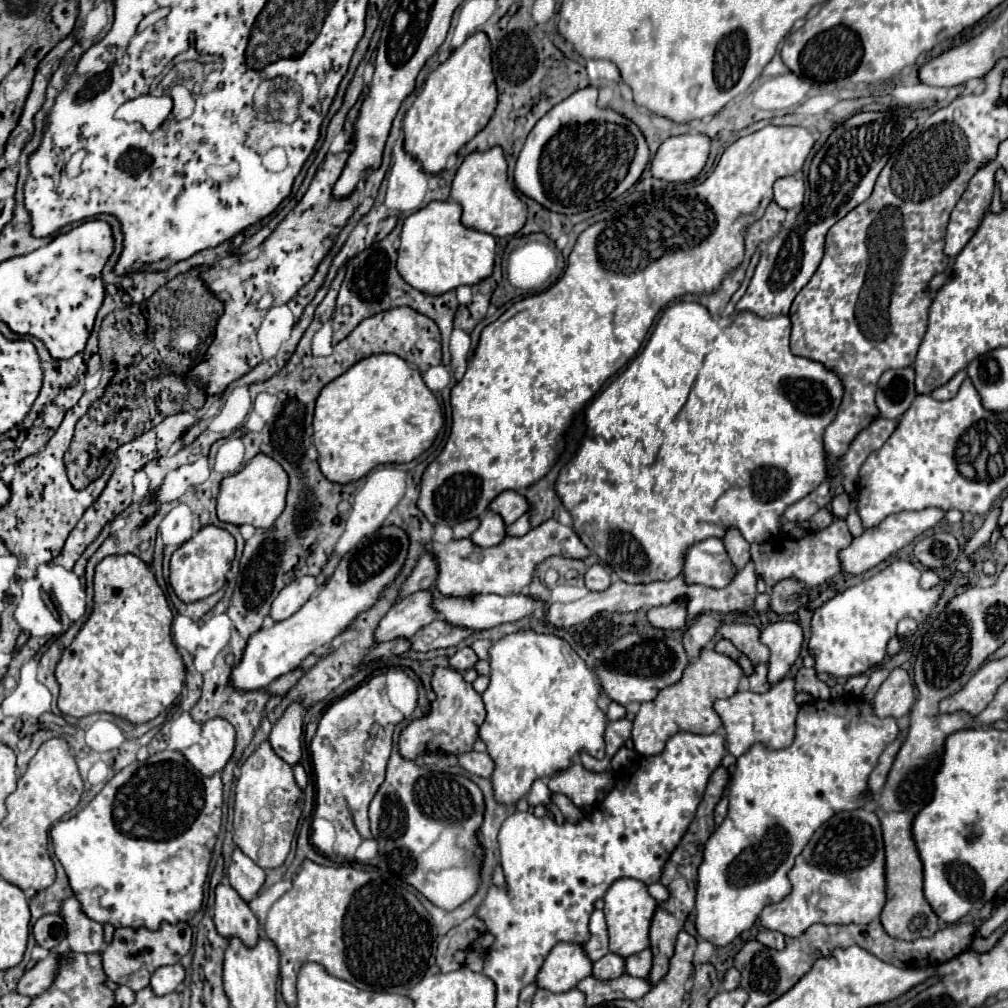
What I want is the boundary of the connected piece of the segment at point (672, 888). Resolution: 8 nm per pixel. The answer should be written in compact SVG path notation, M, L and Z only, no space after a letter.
M718 766L714 770L714 774L710 776L710 782L706 786L706 792L704 792L704 798L698 806L698 812L696 812L696 818L692 820L692 824L688 826L686 834L682 836L680 844L674 848L674 852L670 854L670 858L666 860L664 868L662 868L662 878L660 882L668 888L670 892L670 900L664 902L662 906L658 906L656 914L654 914L654 920L652 920L652 926L650 926L650 948L652 948L652 954L654 954L654 964L652 964L652 972L650 972L650 982L658 982L666 972L668 972L668 964L670 964L670 958L674 954L674 944L676 944L676 936L678 932L684 928L684 922L688 918L688 914L692 912L694 908L694 896L696 896L696 872L698 872L698 866L702 864L702 850L704 850L704 844L708 842L710 834L716 830L716 824L714 824L714 806L720 802L722 798L722 792L726 788L726 784L730 782L730 772L724 768L724 766Z

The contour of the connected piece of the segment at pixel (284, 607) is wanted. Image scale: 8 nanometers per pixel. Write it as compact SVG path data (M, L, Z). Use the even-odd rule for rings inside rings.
M302 576L302 578L292 580L292 584L288 584L272 602L270 616L276 622L286 620L294 612L298 612L318 588L320 588L320 582L316 576Z

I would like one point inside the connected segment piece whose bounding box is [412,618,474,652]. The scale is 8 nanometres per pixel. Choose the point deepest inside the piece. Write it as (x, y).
(439, 634)

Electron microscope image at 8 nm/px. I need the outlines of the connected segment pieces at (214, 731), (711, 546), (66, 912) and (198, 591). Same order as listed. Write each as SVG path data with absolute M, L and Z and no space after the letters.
M212 718L202 726L202 738L206 740L206 746L194 744L182 754L198 772L212 776L230 760L236 742L236 730L228 720Z
M720 538L702 540L686 552L684 578L688 584L724 588L734 580L736 574L738 570L730 562L730 556Z
M76 898L64 900L60 914L68 926L68 944L72 952L84 952L84 954L102 952L106 944L102 924L84 916L80 902Z
M202 526L194 538L182 544L170 560L170 584L182 602L196 602L218 592L226 582L226 572L236 554L236 540L224 528Z

